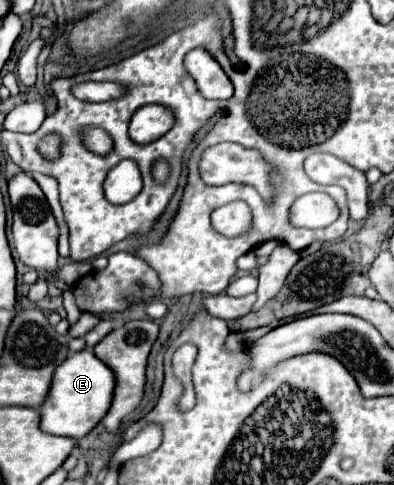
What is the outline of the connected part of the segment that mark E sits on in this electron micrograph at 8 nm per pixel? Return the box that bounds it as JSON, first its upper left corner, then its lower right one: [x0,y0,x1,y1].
[39,351,115,439]

